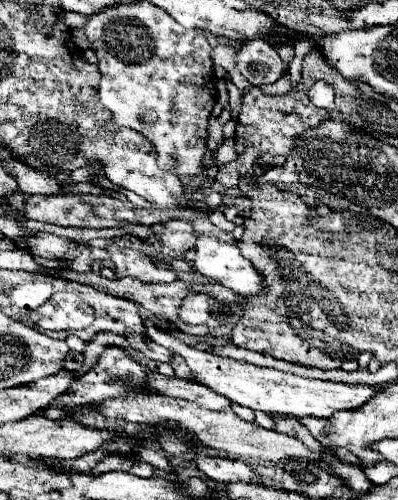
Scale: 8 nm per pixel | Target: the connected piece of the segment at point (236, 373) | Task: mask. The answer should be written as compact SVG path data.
M155 326L149 328L151 338L159 342L161 346L173 346L177 352L183 354L187 360L187 366L193 374L191 382L209 386L213 392L229 398L231 402L239 406L247 406L251 410L263 410L263 412L277 412L277 414L293 414L299 418L315 416L315 418L329 418L339 410L355 410L369 402L377 392L381 392L379 386L355 386L355 384L343 384L343 382L325 382L325 380L307 380L293 374L285 374L271 368L259 368L247 362L239 362L233 358L221 358L211 352L199 352L175 336L159 332Z

